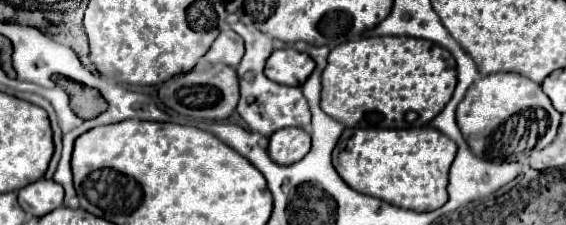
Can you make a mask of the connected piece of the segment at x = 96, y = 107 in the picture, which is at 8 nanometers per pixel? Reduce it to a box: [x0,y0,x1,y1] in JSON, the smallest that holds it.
[58,79,108,119]

